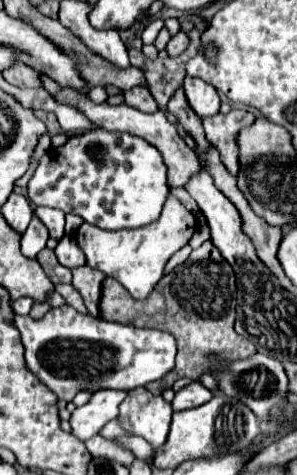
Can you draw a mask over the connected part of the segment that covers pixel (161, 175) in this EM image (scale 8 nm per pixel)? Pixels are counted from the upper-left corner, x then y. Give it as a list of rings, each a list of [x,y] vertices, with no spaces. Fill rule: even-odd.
[[[102,128],[72,136],[60,148],[50,148],[28,182],[28,198],[34,206],[50,206],[60,208],[62,212],[78,214],[88,224],[104,230],[140,228],[158,220],[168,194],[168,166],[164,164],[160,152],[152,144],[146,144],[144,138],[136,138],[126,132],[108,132]]]

